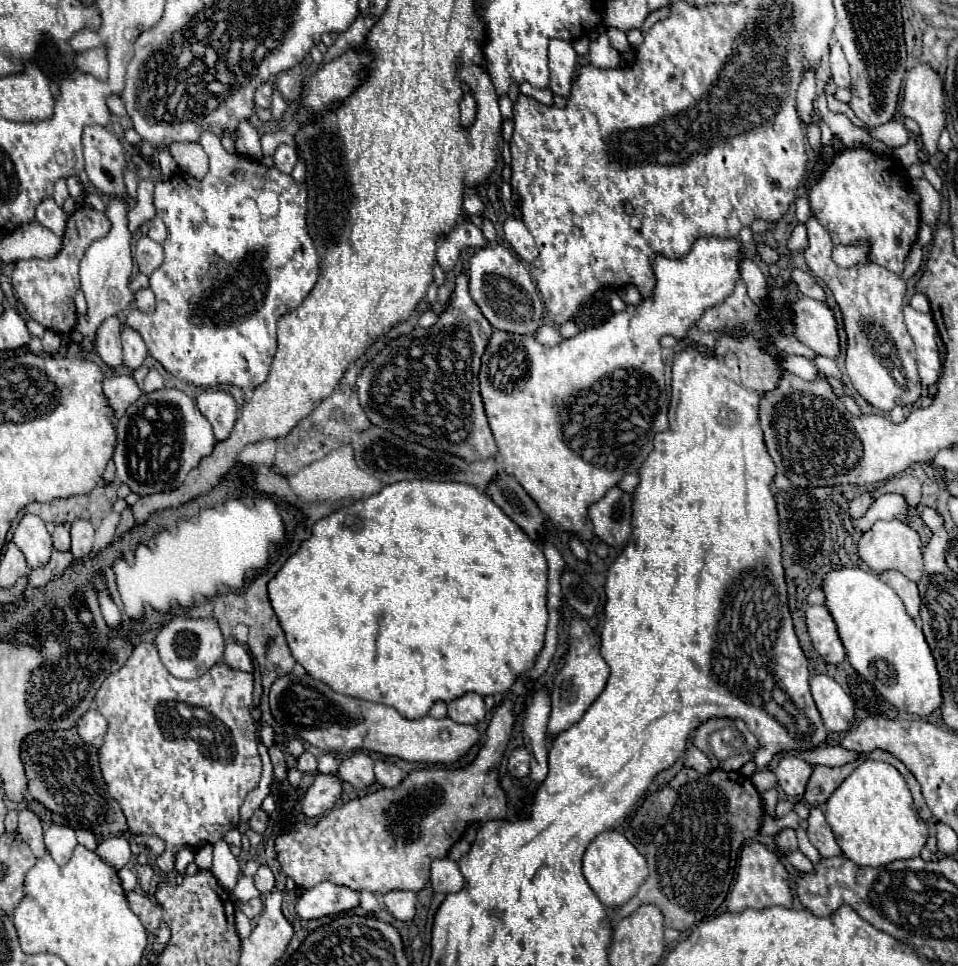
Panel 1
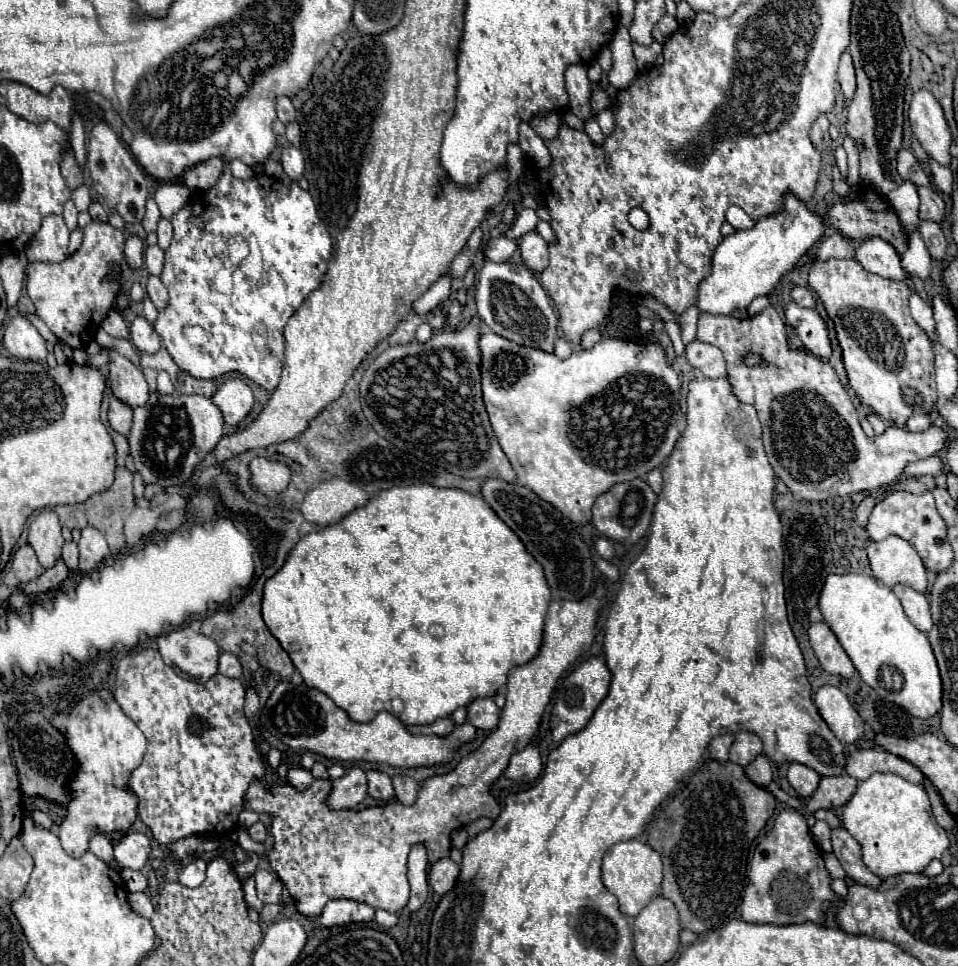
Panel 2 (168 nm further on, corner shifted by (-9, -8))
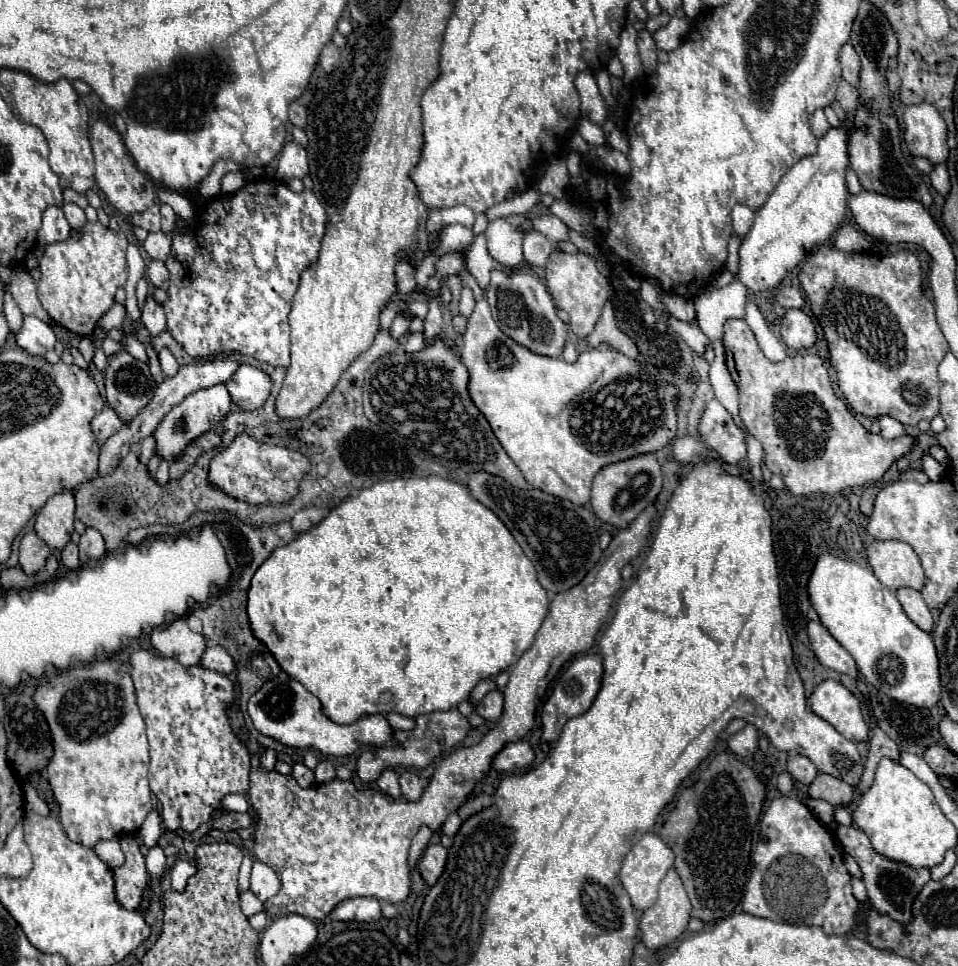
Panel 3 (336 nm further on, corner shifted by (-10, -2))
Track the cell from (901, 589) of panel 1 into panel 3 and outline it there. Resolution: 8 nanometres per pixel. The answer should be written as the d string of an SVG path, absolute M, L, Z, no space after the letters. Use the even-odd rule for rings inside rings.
M904 587L904 589L898 589L898 591L896 591L896 599L900 601L900 605L902 605L902 609L906 611L906 615L908 615L922 631L930 633L930 631L934 629L934 617L932 617L932 613L930 613L926 601L922 599L920 591Z

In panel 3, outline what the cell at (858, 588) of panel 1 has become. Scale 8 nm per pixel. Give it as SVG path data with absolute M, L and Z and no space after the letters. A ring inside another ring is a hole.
M822 553L808 579L808 597L820 623L854 657L872 687L914 707L930 709L938 703L940 673L932 637L908 619L896 595L868 567Z

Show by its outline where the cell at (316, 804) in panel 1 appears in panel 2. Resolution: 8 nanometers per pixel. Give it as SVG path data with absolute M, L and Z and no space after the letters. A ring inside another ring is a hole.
M353 767L341 779L335 779L331 783L331 793L325 799L325 805L329 809L355 809L367 795L367 777L359 767Z

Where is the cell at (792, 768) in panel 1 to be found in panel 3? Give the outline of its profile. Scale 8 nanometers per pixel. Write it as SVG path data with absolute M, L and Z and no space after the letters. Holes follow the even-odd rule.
M792 753L788 757L788 773L796 781L800 781L804 785L810 785L814 781L814 777L818 775L818 769L816 769L816 765L808 757L804 757L800 753Z

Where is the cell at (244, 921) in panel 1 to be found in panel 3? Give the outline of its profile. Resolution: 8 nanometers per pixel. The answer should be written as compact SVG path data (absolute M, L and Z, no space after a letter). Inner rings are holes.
M246 891L246 893L240 895L240 905L242 905L242 913L246 917L252 917L252 915L256 915L256 913L260 913L264 909L262 901L258 897L254 897L250 891Z

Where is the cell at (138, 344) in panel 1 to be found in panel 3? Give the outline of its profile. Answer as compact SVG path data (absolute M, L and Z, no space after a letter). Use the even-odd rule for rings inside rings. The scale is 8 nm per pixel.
M148 297L142 307L142 323L150 331L150 335L158 335L166 329L166 313L162 303Z

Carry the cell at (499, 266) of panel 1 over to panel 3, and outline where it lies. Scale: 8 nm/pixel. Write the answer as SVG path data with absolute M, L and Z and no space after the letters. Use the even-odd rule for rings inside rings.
M492 271L492 281L488 287L488 303L492 309L492 317L498 327L516 343L524 345L526 349L546 355L546 357L560 357L564 343L566 343L566 325L556 315L556 305L550 299L550 293L542 281L538 281L528 271L518 273L502 273Z

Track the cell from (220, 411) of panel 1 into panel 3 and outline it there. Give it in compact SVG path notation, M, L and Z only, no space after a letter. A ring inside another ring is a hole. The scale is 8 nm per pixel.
M242 365L234 375L232 381L226 383L232 401L242 409L258 409L266 403L272 391L272 377L252 365Z

